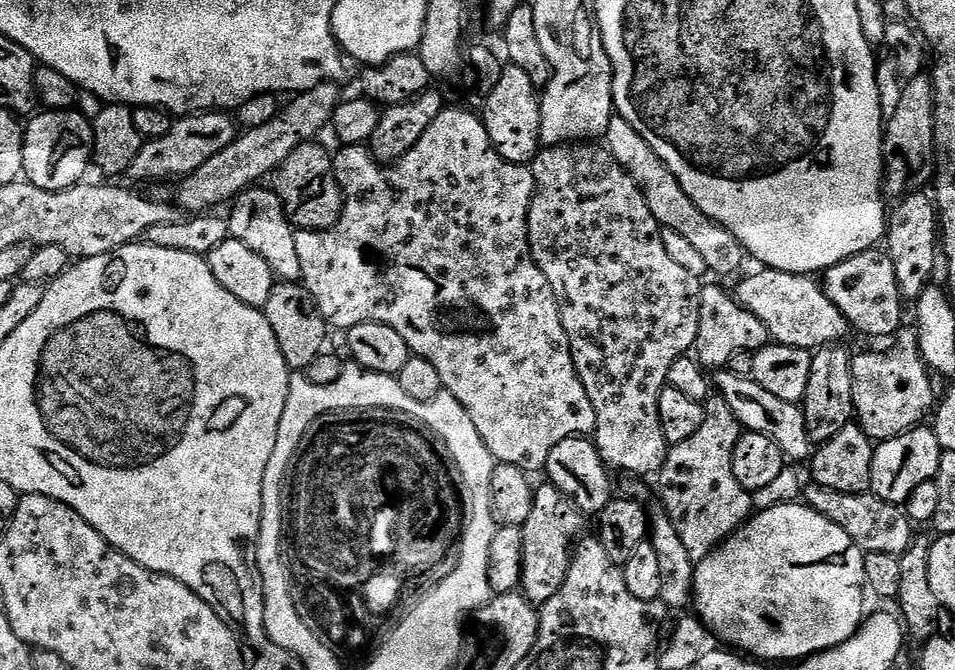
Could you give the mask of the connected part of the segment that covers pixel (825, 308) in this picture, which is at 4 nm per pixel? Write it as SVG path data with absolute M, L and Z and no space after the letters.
M756 270L753 276L748 276L737 288L734 295L744 308L754 314L754 318L762 318L762 326L766 326L769 337L775 343L786 346L798 346L809 350L819 350L825 346L835 345L844 335L849 335L850 329L846 318L830 302L819 283L816 284L811 275L799 276L793 272L773 272L771 270Z

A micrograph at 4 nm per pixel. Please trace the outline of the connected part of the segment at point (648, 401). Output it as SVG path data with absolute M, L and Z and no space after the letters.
M573 142L570 144L553 144L541 147L536 153L535 160L530 167L536 179L536 193L530 206L528 215L528 246L531 259L546 274L548 285L554 290L556 299L560 305L560 317L562 326L568 335L570 350L574 358L574 366L582 386L586 386L586 394L594 406L596 415L596 431L594 443L598 454L609 469L617 468L620 472L629 472L632 476L648 476L659 473L664 465L664 459L670 447L666 434L662 434L662 418L658 418L658 394L668 383L668 371L674 365L676 359L687 356L695 349L698 338L698 322L700 321L700 289L701 277L690 274L670 258L666 246L662 242L660 223L654 218L650 206L644 197L644 191L630 178L628 171L613 158L607 147L596 142Z

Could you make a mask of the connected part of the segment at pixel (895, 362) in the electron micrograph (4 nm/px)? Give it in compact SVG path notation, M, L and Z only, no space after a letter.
M911 339L899 340L885 352L864 352L852 357L852 410L860 428L874 442L898 438L898 434L923 425L938 400L938 392L932 389L930 369L920 356L920 347Z

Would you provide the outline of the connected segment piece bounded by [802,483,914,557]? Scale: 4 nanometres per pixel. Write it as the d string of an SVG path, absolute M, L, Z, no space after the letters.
M809 483L807 487L802 496L803 503L818 514L822 514L830 522L842 526L842 530L850 534L852 541L863 552L877 552L899 557L911 546L914 539L914 525L901 505L891 504L868 492L842 494L838 490L819 488L813 483Z

